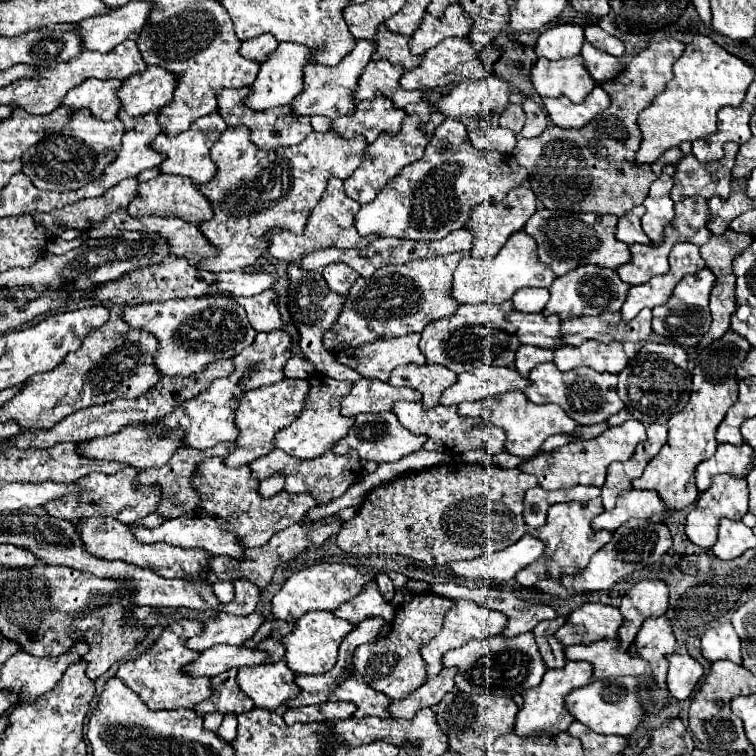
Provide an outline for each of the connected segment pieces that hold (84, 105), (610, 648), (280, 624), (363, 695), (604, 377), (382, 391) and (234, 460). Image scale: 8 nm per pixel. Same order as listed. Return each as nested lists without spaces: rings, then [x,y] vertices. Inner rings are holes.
[[[88,79],[80,87],[74,87],[74,91],[70,91],[64,97],[62,105],[72,109],[90,109],[98,119],[112,121],[120,111],[120,99],[116,95],[120,87],[122,83],[116,79]]]
[[[616,639],[596,641],[592,645],[566,647],[566,659],[592,663],[592,679],[606,679],[618,675],[642,677],[648,673],[648,663],[644,663],[644,659],[640,659],[632,647],[628,647],[628,651],[620,651],[620,647],[616,647]]]
[[[282,619],[266,621],[256,631],[256,635],[246,643],[246,647],[250,647],[250,649],[266,649],[270,653],[270,659],[282,659],[284,657],[282,637],[288,635],[292,629],[294,629],[294,623],[284,623]]]
[[[354,675],[348,677],[346,681],[342,681],[334,693],[330,695],[330,699],[334,701],[350,701],[354,703],[358,709],[354,713],[356,719],[374,715],[374,717],[390,717],[388,715],[388,705],[390,699],[386,695],[380,695],[380,691],[372,691],[372,687],[368,687],[366,683],[358,681]]]
[[[540,363],[538,367],[534,367],[532,373],[528,373],[528,379],[532,383],[524,389],[524,393],[530,401],[538,405],[556,403],[580,425],[602,423],[610,415],[624,409],[624,403],[616,393],[618,375],[612,375],[612,373],[598,373],[598,371],[592,371],[590,367],[578,367],[564,373],[554,363]]]
[[[360,379],[342,399],[340,413],[346,417],[356,417],[360,413],[384,413],[392,411],[394,403],[400,399],[420,401],[422,395],[412,387],[392,387],[380,379]]]
[[[284,379],[276,385],[252,389],[252,391],[248,391],[248,395],[244,393],[242,403],[236,409],[236,427],[240,429],[240,435],[238,435],[234,453],[226,455],[224,463],[228,467],[242,467],[242,465],[252,463],[254,459],[266,455],[268,451],[272,451],[276,431],[280,431],[282,427],[288,427],[300,415],[300,411],[304,411],[306,395],[308,395],[306,379]]]

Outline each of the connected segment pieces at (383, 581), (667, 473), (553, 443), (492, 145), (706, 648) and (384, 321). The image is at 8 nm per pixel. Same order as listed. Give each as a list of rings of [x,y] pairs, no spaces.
[[[380,573],[380,575],[376,577],[376,585],[378,585],[382,597],[384,597],[386,601],[392,601],[392,597],[394,597],[394,585],[392,585],[392,579],[388,579],[386,573]]]
[[[732,329],[724,333],[722,339],[712,341],[710,345],[702,347],[700,353],[694,359],[694,371],[692,371],[692,393],[690,401],[684,407],[684,411],[672,415],[668,419],[668,441],[660,449],[660,453],[648,463],[642,477],[634,479],[634,489],[654,489],[664,499],[666,507],[670,511],[684,509],[686,505],[694,503],[698,497],[698,489],[694,483],[694,471],[696,465],[716,453],[716,429],[722,423],[726,411],[734,405],[738,399],[738,379],[736,369],[746,359],[752,345],[742,337],[736,335]]]
[[[566,433],[550,436],[542,445],[541,451],[551,451],[557,447],[561,447],[572,442],[573,438]]]
[[[500,125],[498,127],[480,127],[476,131],[470,131],[468,139],[478,149],[498,151],[498,153],[512,153],[518,143],[518,135]]]
[[[718,625],[704,633],[702,637],[702,655],[708,661],[730,659],[732,663],[742,663],[740,639],[732,625]]]
[[[470,253],[438,255],[436,259],[416,259],[412,263],[402,263],[402,265],[384,265],[376,269],[372,277],[368,279],[360,277],[346,297],[342,315],[334,321],[330,331],[324,333],[324,349],[330,353],[338,353],[346,349],[346,345],[360,347],[364,343],[372,343],[378,339],[402,337],[406,333],[420,333],[428,323],[454,315],[460,305],[456,303],[456,299],[452,299],[452,295],[448,295],[448,287],[452,287],[452,273],[464,255],[470,255]]]

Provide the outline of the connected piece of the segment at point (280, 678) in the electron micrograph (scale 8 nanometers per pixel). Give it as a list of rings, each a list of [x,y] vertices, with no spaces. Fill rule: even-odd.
[[[284,661],[240,667],[238,685],[256,707],[266,707],[268,711],[280,713],[288,709],[288,699],[296,699],[300,693],[300,687],[296,687],[296,673],[288,669]]]

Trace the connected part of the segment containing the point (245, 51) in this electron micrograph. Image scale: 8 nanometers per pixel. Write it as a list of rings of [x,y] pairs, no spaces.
[[[260,35],[254,39],[242,41],[240,55],[244,55],[246,59],[256,59],[262,63],[266,59],[266,55],[274,49],[276,49],[276,39],[272,35]]]

